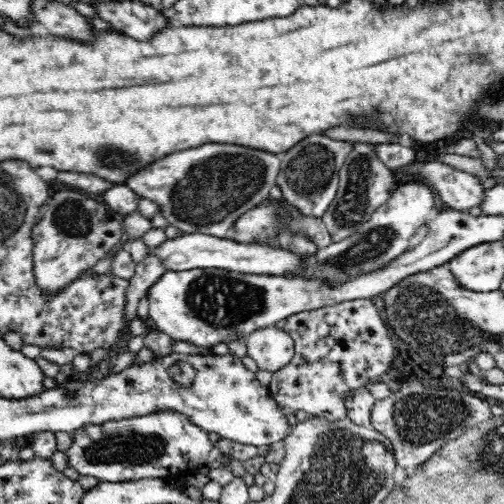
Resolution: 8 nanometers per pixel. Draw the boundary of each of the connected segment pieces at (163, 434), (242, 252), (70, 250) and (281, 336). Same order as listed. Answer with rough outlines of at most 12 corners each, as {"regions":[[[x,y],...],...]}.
{"regions":[[[170,408],[70,432],[66,465],[109,483],[180,477],[216,446]],[[200,233],[164,240],[168,271],[221,268],[280,276],[300,255]],[[60,190],[32,232],[44,295],[81,277],[120,242],[122,218]],[[260,328],[245,339],[259,370],[277,372],[292,362],[286,331]]]}

